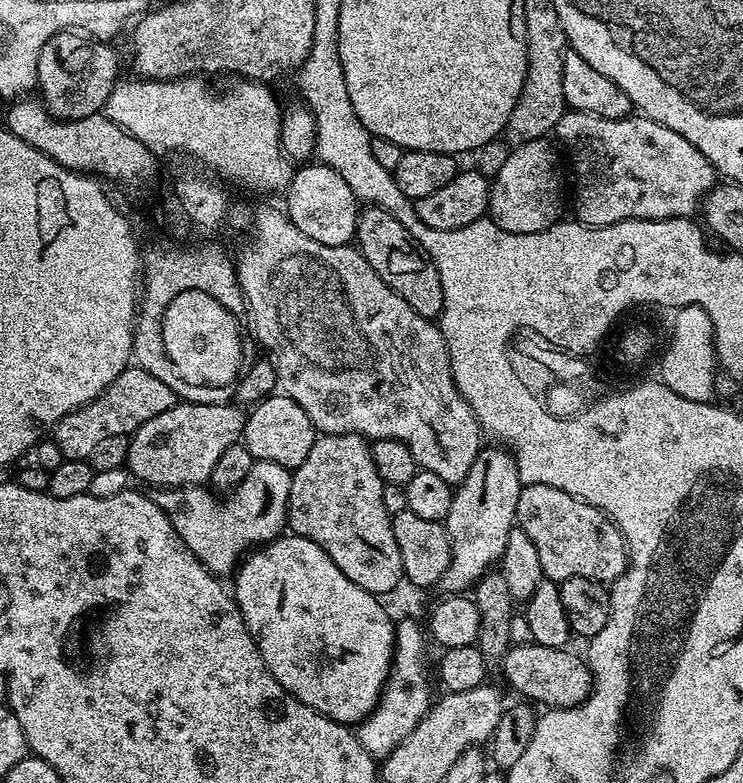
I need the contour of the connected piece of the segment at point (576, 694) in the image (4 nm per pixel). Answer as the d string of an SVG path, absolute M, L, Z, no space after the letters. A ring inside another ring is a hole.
M513 644L502 661L504 676L508 684L517 692L517 697L551 710L553 708L573 708L583 704L592 695L592 674L588 665L572 653L572 650L538 646L537 644Z

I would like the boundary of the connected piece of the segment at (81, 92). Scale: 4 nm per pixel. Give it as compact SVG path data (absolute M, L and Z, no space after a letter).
M59 32L46 46L42 46L38 58L38 88L42 95L42 103L57 120L77 120L87 116L95 116L103 109L106 98L110 98L112 89L118 83L116 75L120 72L120 60L116 57L113 45L108 42L97 42L91 38L74 32Z

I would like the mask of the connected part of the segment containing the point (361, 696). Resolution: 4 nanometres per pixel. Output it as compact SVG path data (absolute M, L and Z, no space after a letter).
M281 534L270 543L249 552L236 569L235 580L234 599L236 605L239 606L242 618L248 627L248 633L256 640L262 662L266 666L266 670L270 670L272 677L291 696L297 696L303 704L310 706L310 710L318 710L318 714L322 714L326 718L349 726L355 726L361 720L365 720L375 710L376 703L380 701L380 691L384 688L384 683L388 680L388 670L392 667L392 648L396 645L396 626L393 617L388 617L387 610L380 605L381 601L371 592L362 590L362 586L354 586L354 582L350 582L350 578L346 578L346 574L342 574L342 570L338 570L338 566L334 566L334 562L330 562L330 554L326 554L326 550L322 550L322 546L291 534Z

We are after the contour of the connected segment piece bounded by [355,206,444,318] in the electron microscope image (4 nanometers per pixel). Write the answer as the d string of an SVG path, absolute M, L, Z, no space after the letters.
M364 206L359 209L356 218L356 239L360 252L374 266L376 273L418 314L429 318L439 317L444 303L442 302L442 278L438 278L438 270L425 249L421 248L412 234L394 218L394 214L386 214L386 210Z

